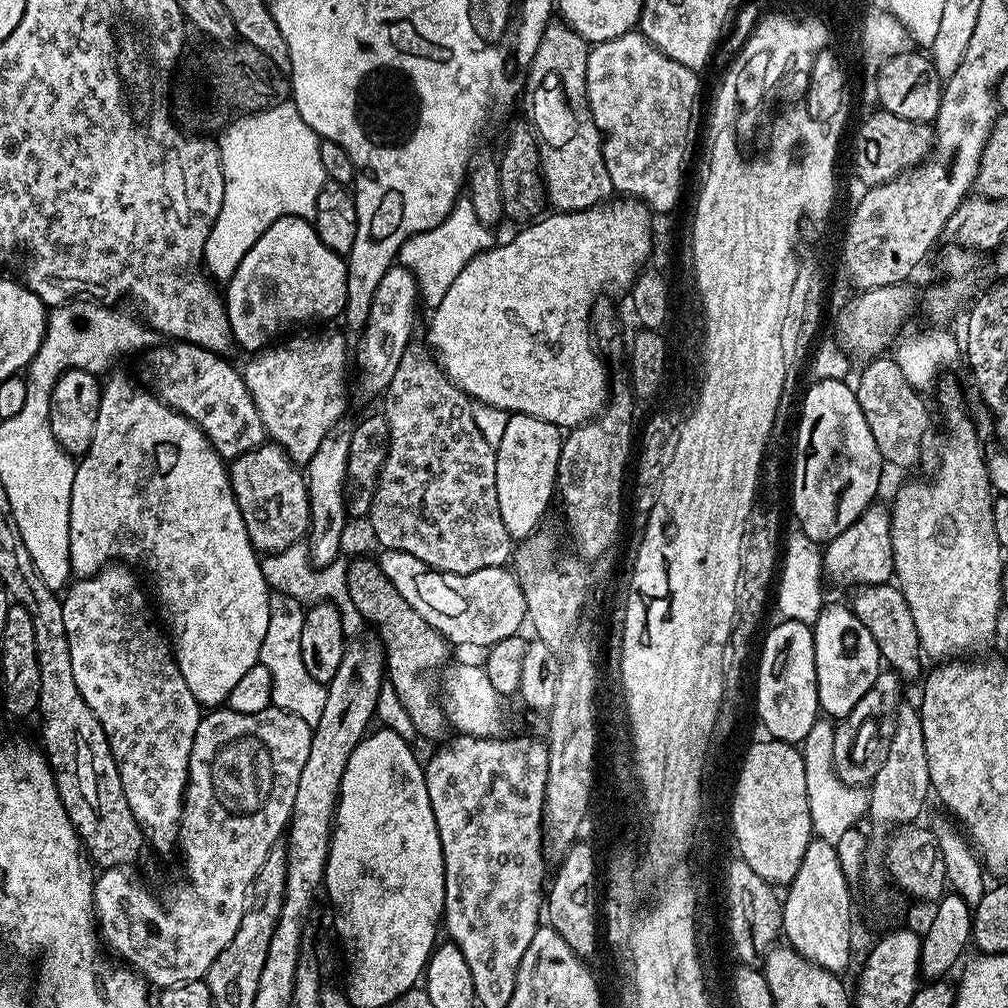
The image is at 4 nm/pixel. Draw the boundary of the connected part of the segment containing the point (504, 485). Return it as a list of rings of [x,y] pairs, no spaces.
[[[521,412],[509,415],[502,442],[495,446],[496,485],[498,510],[502,510],[502,522],[506,522],[506,530],[513,541],[525,539],[541,527],[540,519],[557,491],[556,471],[561,443],[562,432],[556,425]]]

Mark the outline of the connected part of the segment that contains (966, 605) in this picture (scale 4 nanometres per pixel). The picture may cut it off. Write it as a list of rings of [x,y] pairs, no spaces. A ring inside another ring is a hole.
[[[952,384],[939,385],[940,404],[944,407],[944,416],[948,419],[948,432],[956,440],[948,440],[944,444],[944,453],[940,456],[940,469],[936,477],[929,484],[904,484],[896,492],[896,497],[890,503],[890,519],[892,522],[892,570],[897,585],[902,586],[906,602],[910,606],[910,614],[914,614],[914,626],[918,626],[918,638],[920,639],[920,651],[925,657],[933,656],[933,661],[944,662],[949,658],[960,658],[965,654],[976,654],[979,648],[984,648],[996,636],[996,619],[1000,616],[1000,603],[1006,600],[1006,593],[1002,590],[1002,574],[1006,571],[1006,564],[1000,561],[1002,549],[998,538],[994,534],[994,514],[992,513],[992,501],[994,489],[988,477],[988,466],[985,457],[980,457],[980,440],[976,437],[976,428],[972,420],[963,412],[964,400],[960,392]]]

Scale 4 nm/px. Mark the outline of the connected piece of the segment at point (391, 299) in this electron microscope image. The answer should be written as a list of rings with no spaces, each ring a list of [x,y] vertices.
[[[403,266],[389,268],[382,282],[378,282],[368,322],[362,329],[364,337],[360,340],[360,368],[364,371],[366,387],[384,390],[394,378],[394,370],[400,365],[402,350],[409,347],[408,339],[412,336],[412,328],[407,320],[411,318],[415,304],[418,304],[418,289],[412,273]]]

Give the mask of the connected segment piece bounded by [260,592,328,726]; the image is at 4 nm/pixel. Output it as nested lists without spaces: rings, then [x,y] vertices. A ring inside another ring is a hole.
[[[272,592],[270,626],[266,626],[266,638],[262,638],[260,663],[265,664],[272,675],[272,704],[315,726],[318,718],[322,718],[328,690],[325,685],[314,682],[302,666],[302,622],[305,611],[305,605],[299,600],[281,592]]]

